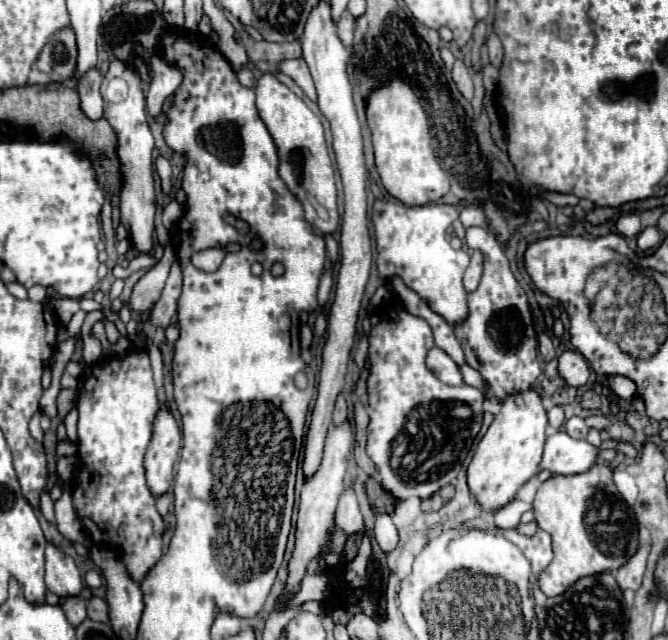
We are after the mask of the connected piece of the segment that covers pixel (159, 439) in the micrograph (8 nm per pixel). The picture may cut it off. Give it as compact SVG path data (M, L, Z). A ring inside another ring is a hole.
M162 411L154 421L154 435L144 457L148 489L154 497L170 491L174 479L174 463L182 447L182 433L172 413Z

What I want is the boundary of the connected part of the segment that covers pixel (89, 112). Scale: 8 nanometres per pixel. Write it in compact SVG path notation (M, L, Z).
M90 69L78 87L80 93L80 109L82 113L96 121L102 117L102 95L100 95L100 83L102 83L102 75L98 69Z

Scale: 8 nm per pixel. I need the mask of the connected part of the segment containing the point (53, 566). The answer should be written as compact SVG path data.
M54 545L46 547L46 587L50 593L56 593L58 597L78 597L82 591L82 577L74 559L66 557Z

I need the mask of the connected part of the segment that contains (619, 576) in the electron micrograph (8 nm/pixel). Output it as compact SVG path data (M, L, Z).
M640 543L638 551L628 559L628 563L624 563L620 569L616 569L616 581L618 581L620 589L636 591L640 587L642 575L644 575L644 569L646 569L648 551L650 551L650 545Z

